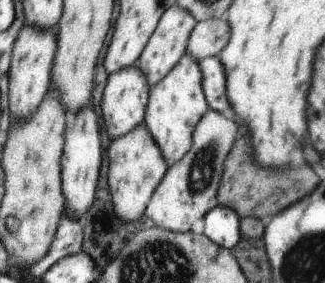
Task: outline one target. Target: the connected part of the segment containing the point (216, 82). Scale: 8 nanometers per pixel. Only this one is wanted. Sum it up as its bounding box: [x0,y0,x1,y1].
[195,57,229,113]

